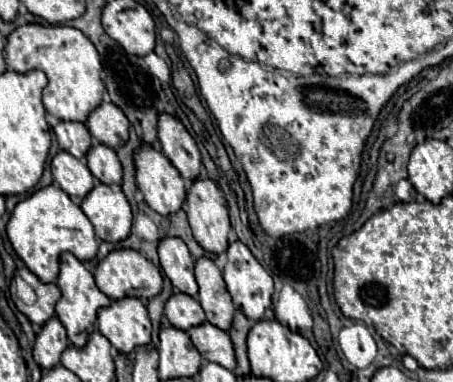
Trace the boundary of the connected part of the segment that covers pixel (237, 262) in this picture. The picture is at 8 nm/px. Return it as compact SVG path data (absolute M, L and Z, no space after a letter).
M243 242L229 244L227 250L227 266L223 270L223 278L227 284L227 290L233 298L233 304L253 322L263 320L265 310L271 306L273 296L273 278L265 272L265 268L255 260L255 256L249 252L249 248Z

